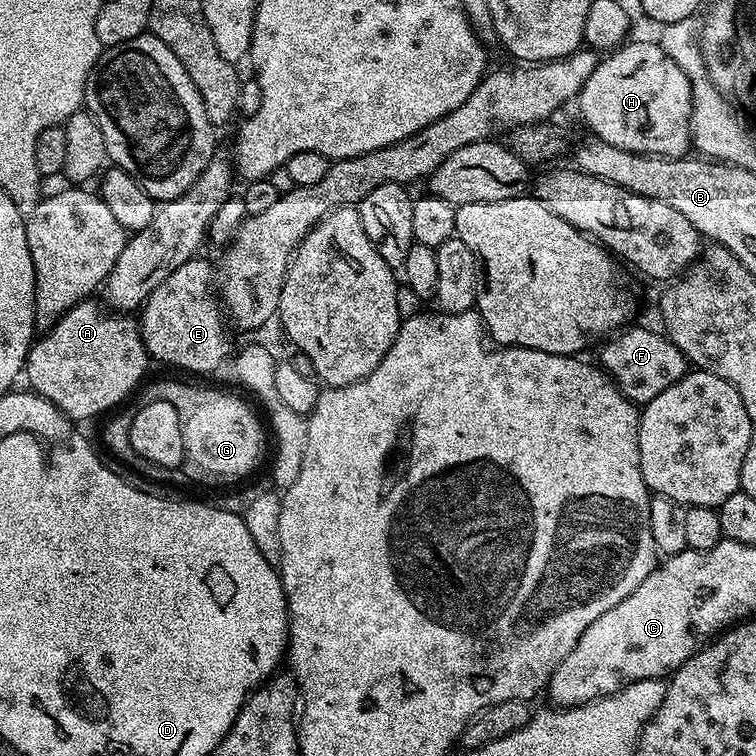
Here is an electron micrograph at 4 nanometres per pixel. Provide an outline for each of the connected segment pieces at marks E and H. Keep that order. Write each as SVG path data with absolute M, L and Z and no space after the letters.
M201 258L182 262L139 309L140 333L149 357L188 372L212 372L233 355L226 313L214 291L214 268Z
M636 40L625 42L619 48L609 51L597 63L594 74L590 74L590 78L586 78L586 82L582 86L578 97L578 105L580 104L580 116L588 123L588 128L595 139L606 142L610 146L618 146L618 150L626 150L627 152L638 152L642 156L667 156L669 158L684 158L689 155L692 148L692 83L688 81L688 75L668 57L664 49L659 43L648 40Z

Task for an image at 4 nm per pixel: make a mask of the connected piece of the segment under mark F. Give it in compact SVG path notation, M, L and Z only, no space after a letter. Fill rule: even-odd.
M625 327L611 338L599 345L599 367L611 376L619 390L627 400L637 406L649 404L666 386L674 386L690 370L688 359L674 346L663 331L655 332L652 328Z

